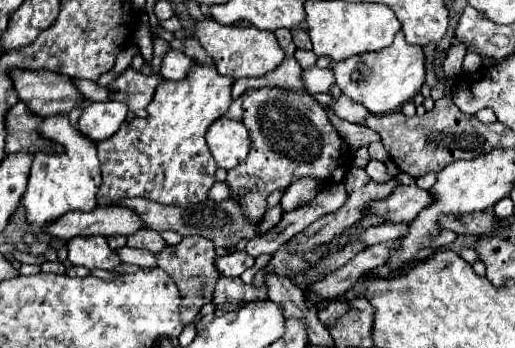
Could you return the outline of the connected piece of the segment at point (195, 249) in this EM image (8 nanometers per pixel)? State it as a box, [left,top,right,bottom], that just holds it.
[157,235,221,325]

